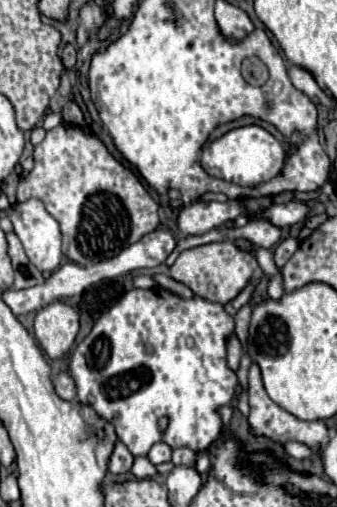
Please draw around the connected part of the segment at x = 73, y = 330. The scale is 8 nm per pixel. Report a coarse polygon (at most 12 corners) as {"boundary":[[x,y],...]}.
{"boundary":[[63,301],[37,311],[33,331],[51,359],[79,333],[79,311]]}

